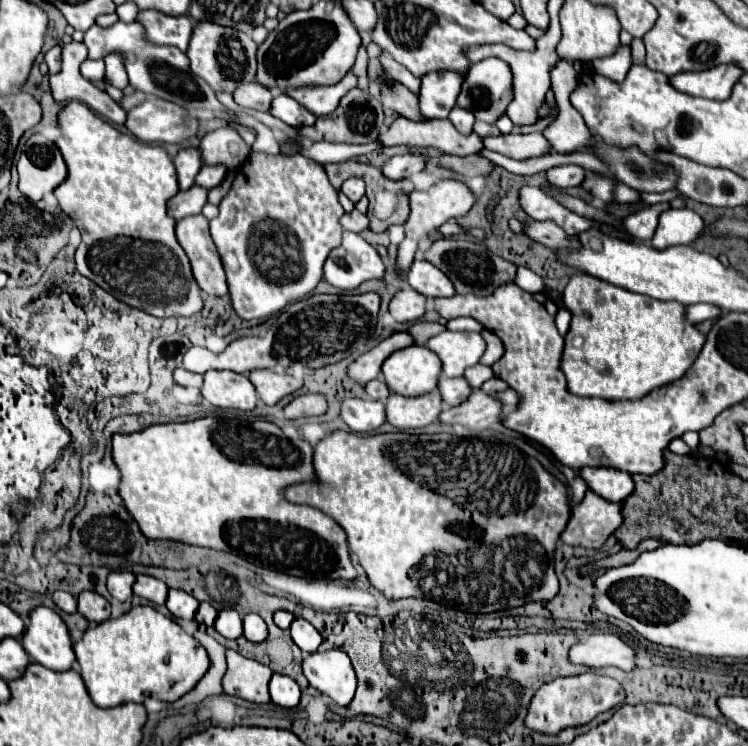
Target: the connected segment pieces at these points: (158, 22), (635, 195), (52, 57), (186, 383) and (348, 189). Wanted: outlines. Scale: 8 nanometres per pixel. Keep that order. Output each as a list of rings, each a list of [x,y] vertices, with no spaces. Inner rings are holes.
[[[140,11],[138,21],[146,27],[146,35],[150,41],[158,45],[174,45],[182,51],[188,49],[194,25],[186,15],[166,17],[158,11]]]
[[[618,183],[618,189],[614,189],[614,198],[618,204],[635,203],[641,200],[638,191],[630,189],[628,185],[622,185],[622,183]]]
[[[60,45],[52,47],[52,49],[44,55],[44,61],[48,63],[48,73],[50,73],[50,75],[58,73],[58,69],[60,69]]]
[[[178,367],[178,369],[174,371],[174,381],[176,381],[178,385],[182,385],[182,387],[196,387],[196,389],[202,387],[202,375],[190,373],[190,371],[182,369],[182,367]]]
[[[358,177],[346,179],[344,185],[342,185],[342,191],[346,193],[346,197],[348,197],[352,203],[358,203],[360,197],[364,195],[364,181],[358,179]]]

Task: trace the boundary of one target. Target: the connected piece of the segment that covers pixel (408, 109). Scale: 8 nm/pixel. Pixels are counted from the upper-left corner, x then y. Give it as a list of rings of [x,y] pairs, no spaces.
[[[394,83],[392,87],[382,87],[382,103],[386,107],[392,107],[402,117],[408,117],[412,121],[426,121],[426,117],[422,117],[418,109],[418,97],[400,83]]]

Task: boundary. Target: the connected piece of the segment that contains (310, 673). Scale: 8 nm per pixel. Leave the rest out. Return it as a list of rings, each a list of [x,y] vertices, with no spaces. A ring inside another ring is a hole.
[[[332,649],[312,653],[304,659],[304,675],[312,687],[332,697],[338,705],[348,705],[356,691],[356,675],[344,651]]]

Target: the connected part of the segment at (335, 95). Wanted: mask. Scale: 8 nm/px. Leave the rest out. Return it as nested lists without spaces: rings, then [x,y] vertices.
[[[352,69],[346,73],[344,79],[340,79],[336,85],[330,87],[298,87],[298,89],[286,89],[286,93],[296,99],[300,105],[304,105],[308,111],[312,111],[316,117],[328,115],[338,107],[338,101],[358,85],[358,77],[352,73]]]

